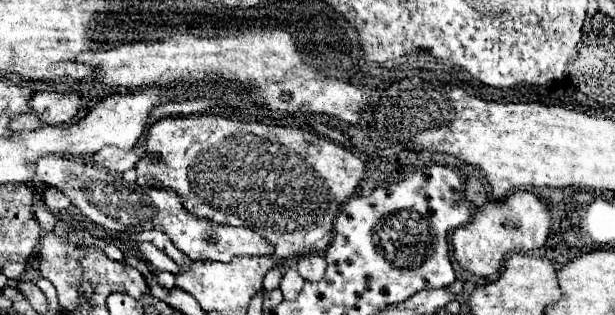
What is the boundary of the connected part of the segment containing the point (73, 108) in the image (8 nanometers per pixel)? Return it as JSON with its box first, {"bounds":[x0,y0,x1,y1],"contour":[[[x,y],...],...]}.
{"bounds":[28,92,80,126],"contour":[[[34,92],[28,106],[42,124],[58,126],[68,124],[78,114],[80,96],[60,92]]]}

